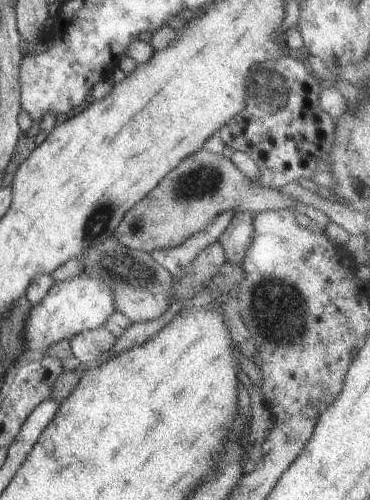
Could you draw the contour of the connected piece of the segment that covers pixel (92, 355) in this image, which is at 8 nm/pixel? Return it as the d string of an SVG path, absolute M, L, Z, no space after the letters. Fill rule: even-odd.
M107 328L78 333L70 341L71 354L80 364L95 365L103 356L113 352L117 338Z

